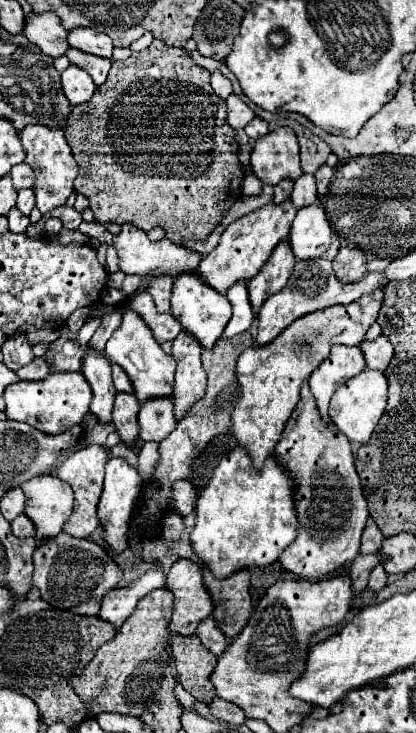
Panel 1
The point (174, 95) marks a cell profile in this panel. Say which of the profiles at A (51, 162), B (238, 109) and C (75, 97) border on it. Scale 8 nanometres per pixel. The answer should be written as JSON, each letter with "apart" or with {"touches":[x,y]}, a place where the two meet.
{"A":{"touches":[73,157]},"B":{"touches":[226,116]},"C":{"touches":[87,100]}}

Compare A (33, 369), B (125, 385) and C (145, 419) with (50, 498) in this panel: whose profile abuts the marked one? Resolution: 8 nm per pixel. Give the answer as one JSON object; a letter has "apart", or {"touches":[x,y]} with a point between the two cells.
{"A":"apart","B":"apart","C":"apart"}

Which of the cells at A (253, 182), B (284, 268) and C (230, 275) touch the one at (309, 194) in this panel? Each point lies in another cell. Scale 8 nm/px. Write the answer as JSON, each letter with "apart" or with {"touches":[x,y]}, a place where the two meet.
{"A":"apart","B":"apart","C":{"touches":[292,203]}}

